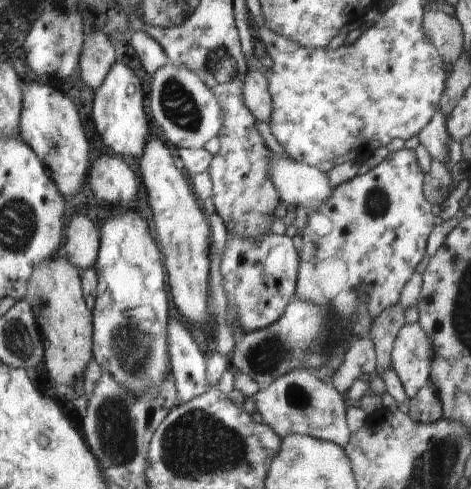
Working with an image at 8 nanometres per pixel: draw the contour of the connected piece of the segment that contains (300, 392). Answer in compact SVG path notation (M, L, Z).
M294 369L272 381L266 388L258 389L252 396L256 402L256 411L262 420L270 425L279 437L296 433L315 439L335 442L342 448L348 442L350 431L346 424L345 412L349 406L347 398L342 396L332 384L318 379L308 369Z

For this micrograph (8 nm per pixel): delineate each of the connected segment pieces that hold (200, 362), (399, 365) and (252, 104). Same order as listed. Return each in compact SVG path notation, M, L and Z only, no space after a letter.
M170 317L167 322L169 370L175 380L177 404L188 402L210 390L206 367L207 359L180 320Z
M418 323L402 325L391 350L391 368L410 399L430 383L433 354L431 340Z
M255 68L249 69L243 82L243 101L248 107L248 110L254 115L257 122L266 122L269 126L269 120L271 119L273 102L271 94L269 93L267 78L265 77L263 70L257 70Z

